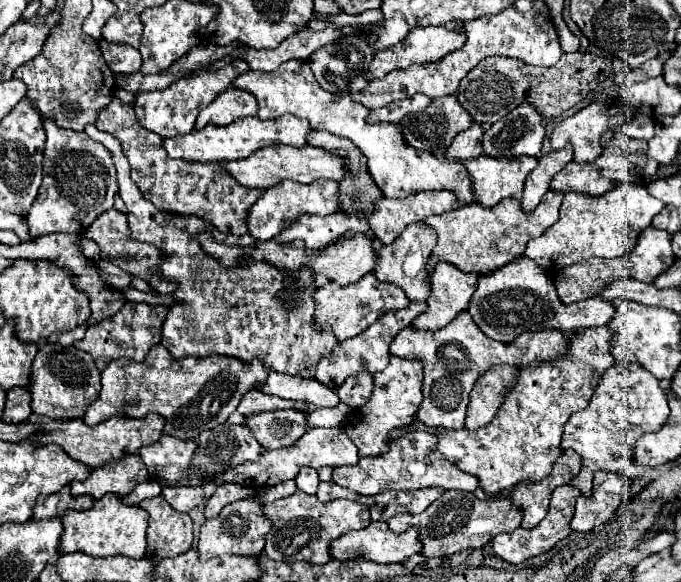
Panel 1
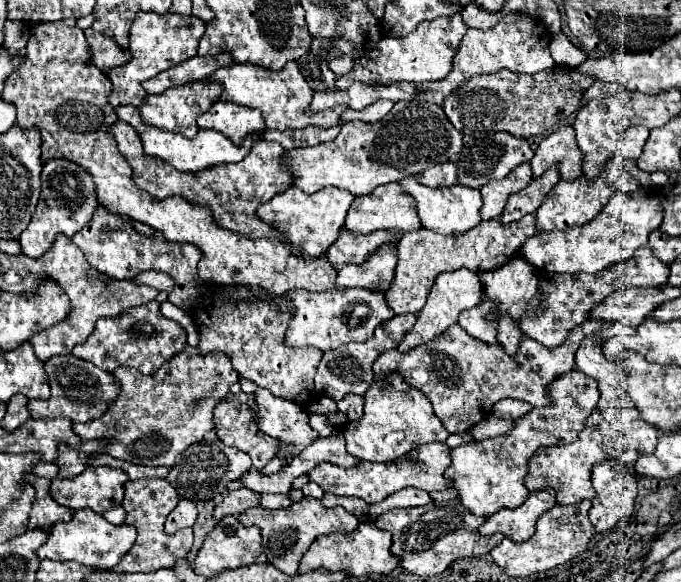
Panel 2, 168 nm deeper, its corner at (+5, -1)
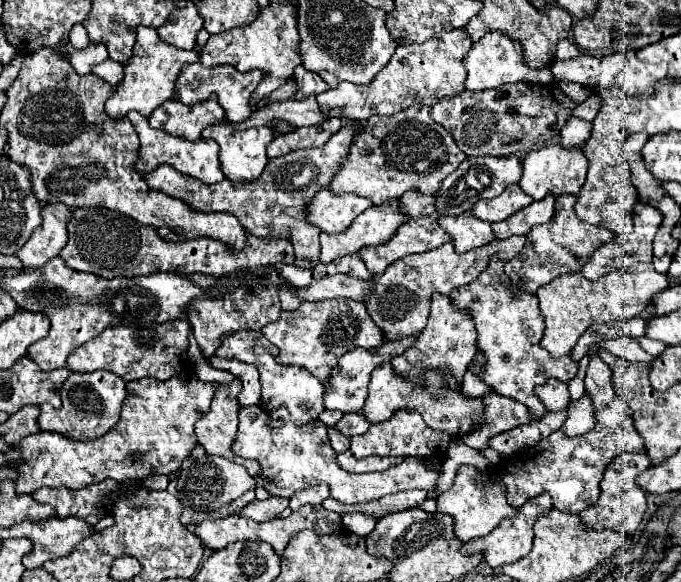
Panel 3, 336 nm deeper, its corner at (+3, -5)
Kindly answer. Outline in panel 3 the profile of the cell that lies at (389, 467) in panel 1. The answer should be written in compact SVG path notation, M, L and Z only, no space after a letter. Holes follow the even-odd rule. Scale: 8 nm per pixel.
M258 405L242 407L238 417L240 417L240 425L234 441L234 453L246 459L260 461L264 487L276 497L290 499L298 491L306 491L314 485L326 483L330 487L330 497L334 497L340 503L368 503L384 495L400 493L408 489L424 489L430 493L436 489L436 481L442 475L442 461L438 461L440 457L428 457L428 461L434 461L438 469L426 467L422 459L406 457L402 463L392 465L386 471L364 473L364 475L348 473L336 463L336 455L328 443L326 425L320 419L314 419L312 423L304 423L304 425L294 425L290 421L284 423L282 427L274 427L274 425L270 427L268 425L270 415Z

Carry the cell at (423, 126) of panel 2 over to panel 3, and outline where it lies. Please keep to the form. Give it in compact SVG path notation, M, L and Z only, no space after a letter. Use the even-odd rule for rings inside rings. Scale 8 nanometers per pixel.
M412 105L396 115L372 115L350 143L348 157L330 181L334 195L356 193L380 205L388 199L402 197L408 189L436 193L440 183L466 159L458 149L452 133L448 133L430 115L430 107Z

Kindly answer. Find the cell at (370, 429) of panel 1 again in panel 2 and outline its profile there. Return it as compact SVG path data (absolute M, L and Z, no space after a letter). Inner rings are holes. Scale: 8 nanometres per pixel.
M400 375L374 381L364 395L364 417L344 425L348 453L364 461L394 461L424 443L446 441L448 435L450 433L436 419L430 401L414 387L406 385Z

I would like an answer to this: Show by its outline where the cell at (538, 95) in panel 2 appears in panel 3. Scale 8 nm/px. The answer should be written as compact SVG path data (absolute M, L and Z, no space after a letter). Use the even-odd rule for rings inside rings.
M510 83L488 91L462 91L432 107L432 119L444 125L466 155L510 155L530 151L560 133L578 103L558 83Z

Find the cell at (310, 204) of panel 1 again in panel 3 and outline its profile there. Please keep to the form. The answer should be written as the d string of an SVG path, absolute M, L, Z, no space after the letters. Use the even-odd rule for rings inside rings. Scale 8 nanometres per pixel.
M320 189L312 197L304 213L308 223L316 225L320 231L342 233L368 207L372 207L372 203L364 197L358 197L352 193L332 195L328 189Z

